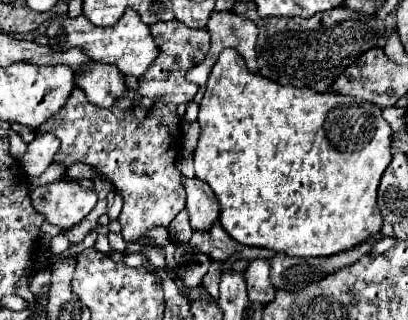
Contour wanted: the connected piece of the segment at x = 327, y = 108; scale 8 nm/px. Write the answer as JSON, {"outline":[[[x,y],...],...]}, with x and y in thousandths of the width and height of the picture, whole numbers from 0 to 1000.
{"outline":[[[556,150],[537,169],[517,238],[507,250],[502,300],[488,325],[488,388],[493,388],[493,425],[488,450],[473,475],[478,488],[478,550],[498,569],[507,569],[537,631],[542,669],[537,694],[556,719],[556,731],[600,769],[650,769],[674,788],[699,788],[703,800],[733,800],[733,806],[762,806],[762,800],[811,800],[836,781],[855,781],[904,744],[909,731],[934,719],[939,681],[924,650],[924,581],[944,538],[944,525],[958,506],[958,394],[934,363],[934,338],[875,313],[865,300],[841,300],[826,288],[767,288],[757,275],[718,275],[718,269],[689,269],[679,256],[654,256],[654,244],[640,244],[635,231],[620,231],[605,219],[591,169],[581,169],[571,150]]]}

